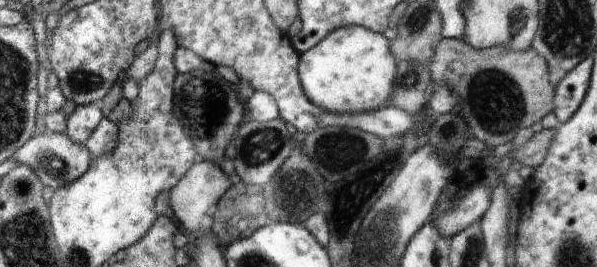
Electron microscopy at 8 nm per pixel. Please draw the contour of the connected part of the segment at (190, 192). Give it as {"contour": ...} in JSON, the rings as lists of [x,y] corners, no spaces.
{"contour":[[[200,162],[184,174],[179,184],[169,192],[169,205],[178,221],[190,232],[206,227],[207,221],[218,202],[222,200],[227,190],[231,188],[229,176],[226,176],[216,164]]]}

